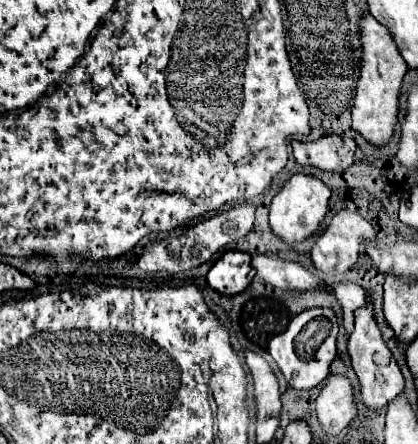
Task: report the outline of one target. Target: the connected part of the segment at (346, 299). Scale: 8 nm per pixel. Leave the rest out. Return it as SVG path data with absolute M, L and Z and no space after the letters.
M335 284L333 292L343 308L343 324L347 328L347 334L351 334L353 332L353 312L367 304L365 290L357 284Z

